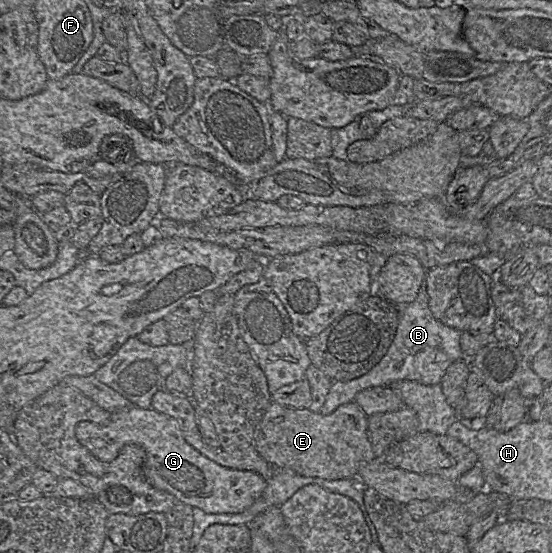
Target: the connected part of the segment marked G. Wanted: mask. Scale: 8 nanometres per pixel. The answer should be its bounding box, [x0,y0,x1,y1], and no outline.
[75,405,267,513]

